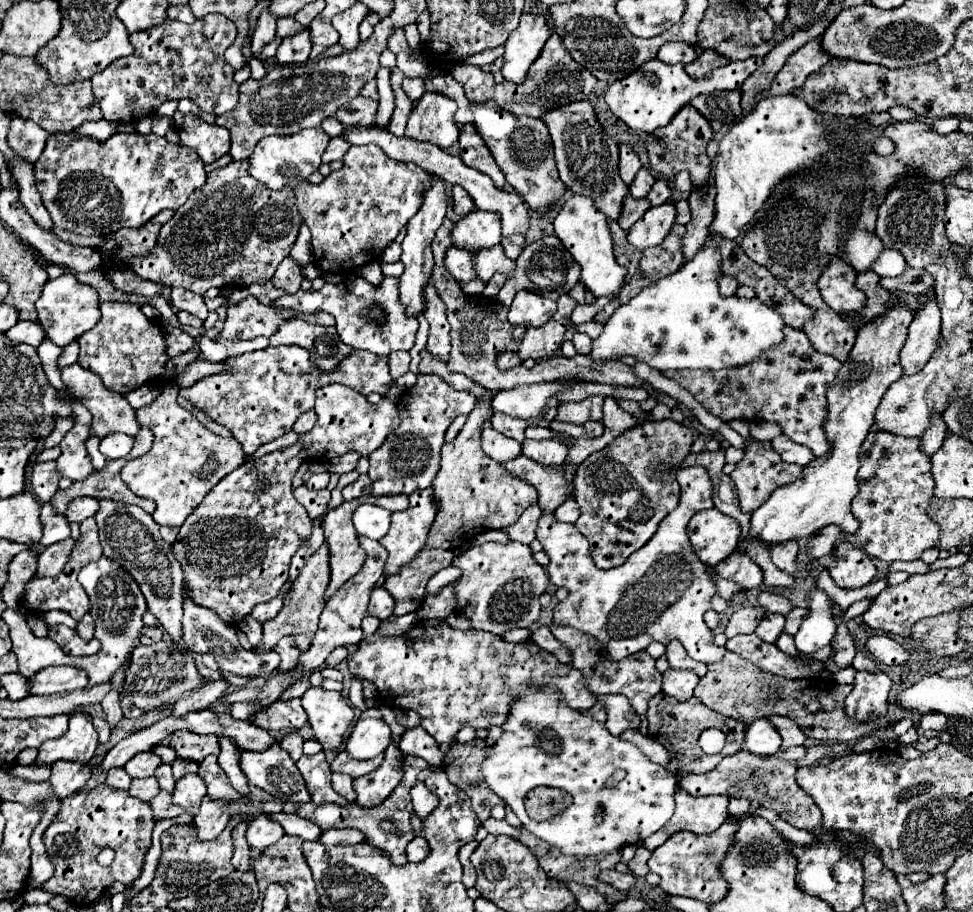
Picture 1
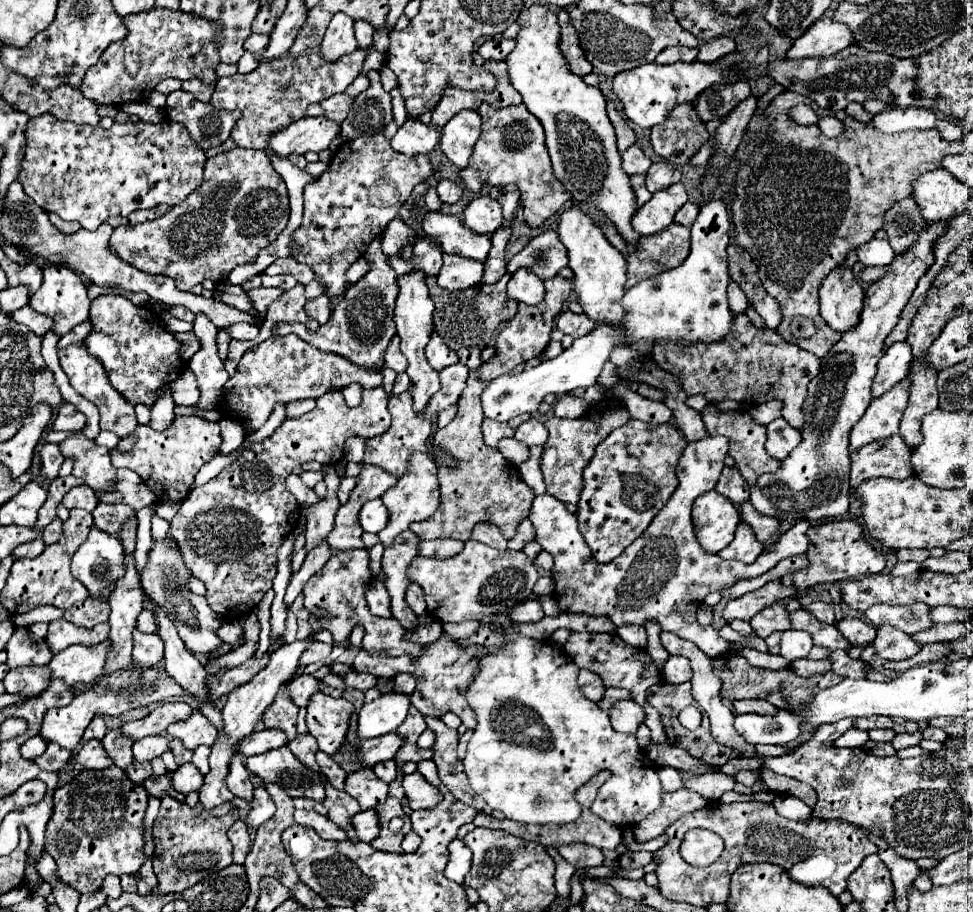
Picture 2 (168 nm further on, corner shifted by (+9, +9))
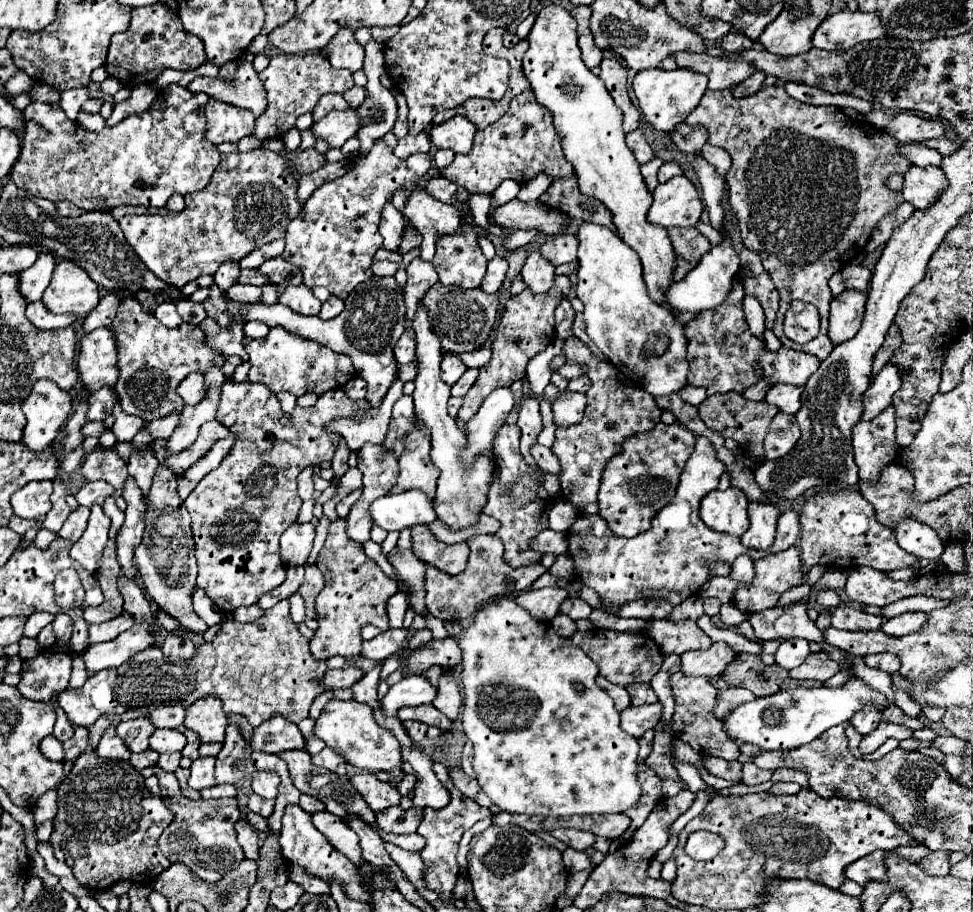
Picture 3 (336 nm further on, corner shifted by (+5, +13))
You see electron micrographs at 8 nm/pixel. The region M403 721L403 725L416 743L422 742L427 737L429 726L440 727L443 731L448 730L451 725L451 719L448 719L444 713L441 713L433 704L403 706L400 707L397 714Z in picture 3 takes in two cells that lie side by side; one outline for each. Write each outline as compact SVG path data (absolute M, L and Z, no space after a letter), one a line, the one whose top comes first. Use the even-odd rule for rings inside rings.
M433 704L403 706L400 707L397 716L401 721L421 721L429 726L440 727L443 731L448 730L453 723L444 713L436 709Z
M403 721L403 725L408 732L408 736L411 736L416 743L422 742L427 737L427 730L429 725L422 723L421 721Z

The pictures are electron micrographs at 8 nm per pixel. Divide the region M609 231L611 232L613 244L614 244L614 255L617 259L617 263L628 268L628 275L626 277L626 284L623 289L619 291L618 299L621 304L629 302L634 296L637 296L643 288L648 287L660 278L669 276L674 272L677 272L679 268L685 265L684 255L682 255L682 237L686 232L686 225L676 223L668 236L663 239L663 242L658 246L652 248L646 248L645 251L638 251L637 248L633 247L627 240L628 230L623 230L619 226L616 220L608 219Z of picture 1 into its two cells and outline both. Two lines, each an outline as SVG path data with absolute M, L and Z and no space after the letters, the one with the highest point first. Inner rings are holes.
M608 219L608 223L614 244L615 259L617 259L619 265L628 268L626 281L631 280L631 277L637 272L637 267L639 267L639 261L643 256L643 251L638 251L637 248L629 243L627 240L628 230L621 229L616 220Z
M676 223L661 244L643 251L637 272L619 291L618 299L621 304L629 302L643 288L654 284L660 278L677 272L685 265L684 255L682 255L682 237L685 232L686 225Z

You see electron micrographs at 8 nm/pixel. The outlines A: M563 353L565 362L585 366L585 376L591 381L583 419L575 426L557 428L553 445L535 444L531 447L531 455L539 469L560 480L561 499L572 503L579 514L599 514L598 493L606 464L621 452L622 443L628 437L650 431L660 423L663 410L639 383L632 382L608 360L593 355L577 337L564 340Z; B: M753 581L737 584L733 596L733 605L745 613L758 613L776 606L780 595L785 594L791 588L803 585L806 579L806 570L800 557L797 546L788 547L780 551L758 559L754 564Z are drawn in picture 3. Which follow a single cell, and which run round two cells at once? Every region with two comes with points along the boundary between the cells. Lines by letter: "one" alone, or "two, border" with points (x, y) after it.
A: two, border (550, 447), (561, 468), (559, 476)
B: one

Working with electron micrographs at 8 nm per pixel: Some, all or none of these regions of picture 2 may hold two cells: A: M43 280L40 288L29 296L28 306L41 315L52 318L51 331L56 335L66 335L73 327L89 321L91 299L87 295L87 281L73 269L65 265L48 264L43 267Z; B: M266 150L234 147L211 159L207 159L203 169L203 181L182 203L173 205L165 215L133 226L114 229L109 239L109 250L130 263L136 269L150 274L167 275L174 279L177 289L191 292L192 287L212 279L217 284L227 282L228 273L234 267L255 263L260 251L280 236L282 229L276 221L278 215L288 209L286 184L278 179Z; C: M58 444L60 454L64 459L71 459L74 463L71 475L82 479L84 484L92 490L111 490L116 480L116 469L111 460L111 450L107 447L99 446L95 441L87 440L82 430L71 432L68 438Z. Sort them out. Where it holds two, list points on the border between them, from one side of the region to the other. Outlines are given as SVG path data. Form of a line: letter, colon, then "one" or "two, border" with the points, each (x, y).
A: one
B: one
C: one

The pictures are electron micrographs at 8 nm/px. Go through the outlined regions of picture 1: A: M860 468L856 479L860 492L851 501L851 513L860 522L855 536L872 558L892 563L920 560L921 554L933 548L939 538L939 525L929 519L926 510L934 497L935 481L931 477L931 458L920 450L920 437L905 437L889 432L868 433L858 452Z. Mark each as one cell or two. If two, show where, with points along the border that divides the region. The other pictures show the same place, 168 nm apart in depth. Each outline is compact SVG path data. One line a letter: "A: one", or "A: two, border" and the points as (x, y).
A: one

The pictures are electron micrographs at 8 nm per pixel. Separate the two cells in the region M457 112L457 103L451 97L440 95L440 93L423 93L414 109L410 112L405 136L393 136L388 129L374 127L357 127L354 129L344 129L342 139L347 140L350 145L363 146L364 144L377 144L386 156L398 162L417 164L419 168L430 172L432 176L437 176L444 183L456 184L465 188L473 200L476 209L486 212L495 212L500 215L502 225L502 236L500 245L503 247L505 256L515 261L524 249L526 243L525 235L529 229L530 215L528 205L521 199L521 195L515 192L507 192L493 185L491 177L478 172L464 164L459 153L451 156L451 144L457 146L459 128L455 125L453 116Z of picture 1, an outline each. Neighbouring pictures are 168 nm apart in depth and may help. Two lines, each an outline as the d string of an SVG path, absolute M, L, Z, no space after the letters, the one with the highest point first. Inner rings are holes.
M423 93L410 112L405 135L413 140L451 150L449 146L457 146L459 136L459 128L453 119L455 112L457 103L451 97L440 93Z
M357 127L354 129L344 129L342 131L342 139L347 140L350 145L363 146L364 144L377 144L386 156L398 162L406 162L417 164L419 168L430 172L432 176L437 176L444 183L456 184L465 188L469 196L473 200L476 209L482 209L486 212L495 212L500 215L502 225L502 236L500 245L503 247L505 256L515 261L524 249L526 243L525 235L529 229L530 215L528 213L528 205L521 199L521 195L515 192L507 192L493 185L491 177L478 172L475 168L471 168L464 164L459 153L451 156L449 150L438 148L428 142L413 140L407 135L403 137L393 136L388 129L379 129L374 127Z

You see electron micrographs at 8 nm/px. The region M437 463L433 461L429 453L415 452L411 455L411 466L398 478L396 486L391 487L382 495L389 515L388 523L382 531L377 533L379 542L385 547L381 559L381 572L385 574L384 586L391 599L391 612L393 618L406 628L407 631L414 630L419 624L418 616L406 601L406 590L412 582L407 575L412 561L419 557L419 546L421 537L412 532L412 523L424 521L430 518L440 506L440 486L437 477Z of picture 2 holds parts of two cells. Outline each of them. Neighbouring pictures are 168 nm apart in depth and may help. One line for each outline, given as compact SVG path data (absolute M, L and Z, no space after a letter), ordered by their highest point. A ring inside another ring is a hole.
M415 452L411 455L411 466L398 478L396 486L391 487L382 495L389 515L388 523L382 531L377 533L379 542L388 548L394 544L394 540L400 532L407 531L412 523L424 521L430 518L440 506L440 486L437 477L437 463L433 461L429 453Z
M411 529L400 532L394 544L385 548L381 559L381 572L385 574L384 586L391 599L393 618L406 628L414 630L419 624L418 616L406 601L406 590L412 582L407 575L412 561L419 557L421 537Z

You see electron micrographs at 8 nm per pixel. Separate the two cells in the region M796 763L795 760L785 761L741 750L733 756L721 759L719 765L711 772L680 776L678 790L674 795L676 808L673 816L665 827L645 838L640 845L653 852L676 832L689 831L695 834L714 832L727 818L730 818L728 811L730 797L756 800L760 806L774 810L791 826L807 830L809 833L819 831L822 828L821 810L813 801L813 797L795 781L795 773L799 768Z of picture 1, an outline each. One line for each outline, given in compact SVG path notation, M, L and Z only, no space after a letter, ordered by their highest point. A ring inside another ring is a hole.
M741 750L733 756L721 759L719 765L711 772L680 776L678 788L695 797L722 795L756 800L760 806L774 810L791 826L815 833L822 828L822 813L813 801L813 797L809 796L795 781L795 773L799 768L796 763L795 760L785 761L773 756L759 756L747 750Z
M678 788L674 795L676 808L673 816L665 827L645 838L640 845L653 852L676 832L689 831L695 834L714 832L727 818L730 818L729 800L730 797L722 795L695 797Z

